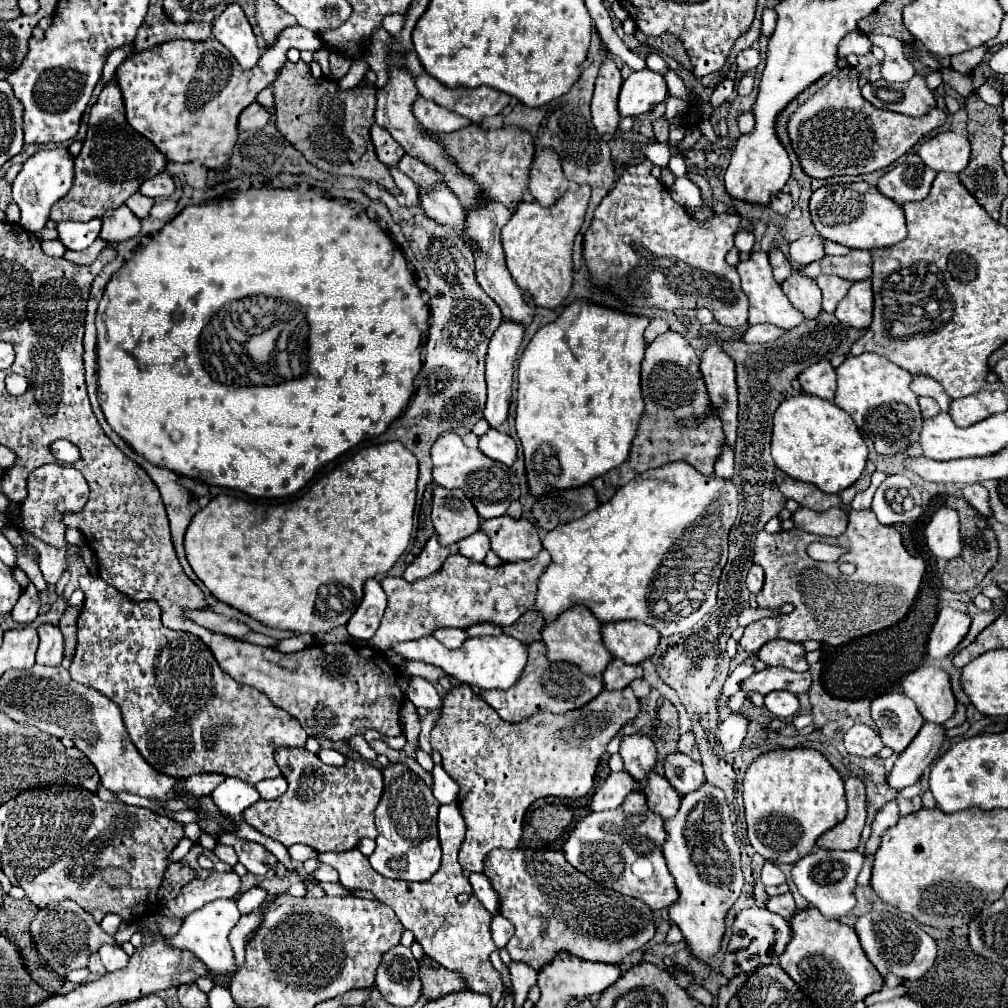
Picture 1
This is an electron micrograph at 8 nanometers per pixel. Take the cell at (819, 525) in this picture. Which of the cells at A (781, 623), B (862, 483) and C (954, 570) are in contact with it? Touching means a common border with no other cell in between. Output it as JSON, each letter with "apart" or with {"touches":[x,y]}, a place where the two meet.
{"A":{"touches":[822,535]},"B":"apart","C":"apart"}

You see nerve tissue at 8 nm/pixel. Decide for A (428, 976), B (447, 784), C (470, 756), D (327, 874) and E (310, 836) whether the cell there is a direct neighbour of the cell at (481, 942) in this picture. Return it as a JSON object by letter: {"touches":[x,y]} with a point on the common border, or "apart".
{"A":{"touches":[448,969]},"B":{"touches":[448,803]},"C":{"touches":[464,835]},"D":{"touches":[332,867]},"E":{"touches":[337,851]}}

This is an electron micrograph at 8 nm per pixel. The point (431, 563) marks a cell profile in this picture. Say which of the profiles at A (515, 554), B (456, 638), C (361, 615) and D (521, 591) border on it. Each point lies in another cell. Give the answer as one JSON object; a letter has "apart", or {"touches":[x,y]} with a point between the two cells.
{"A":"apart","B":"apart","C":"apart","D":{"touches":[427,576]}}

